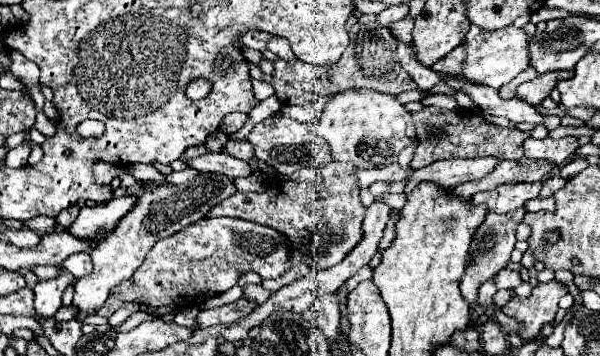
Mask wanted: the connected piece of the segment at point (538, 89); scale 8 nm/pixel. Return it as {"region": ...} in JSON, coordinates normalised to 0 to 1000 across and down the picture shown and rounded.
{"region":[[[913,202],[903,213],[893,213],[890,225],[863,242],[860,270],[887,298],[897,298],[930,236],[930,225],[937,219],[937,202]]]}

